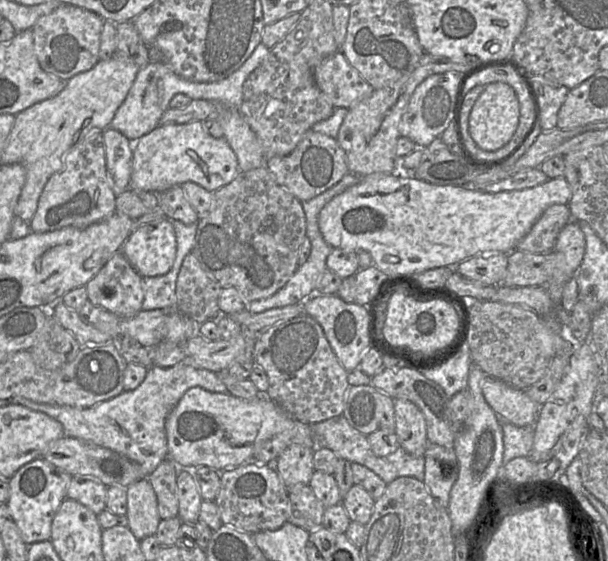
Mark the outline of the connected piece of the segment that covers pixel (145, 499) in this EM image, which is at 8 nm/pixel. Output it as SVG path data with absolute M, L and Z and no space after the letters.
M145 478L127 488L127 527L141 540L154 535L162 520L158 513L156 493Z

